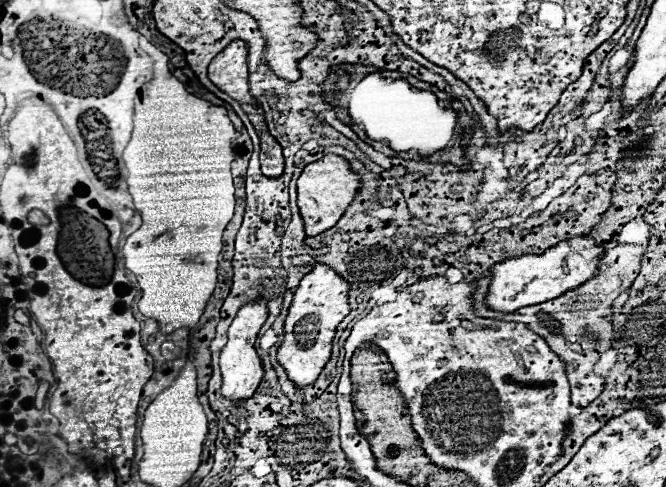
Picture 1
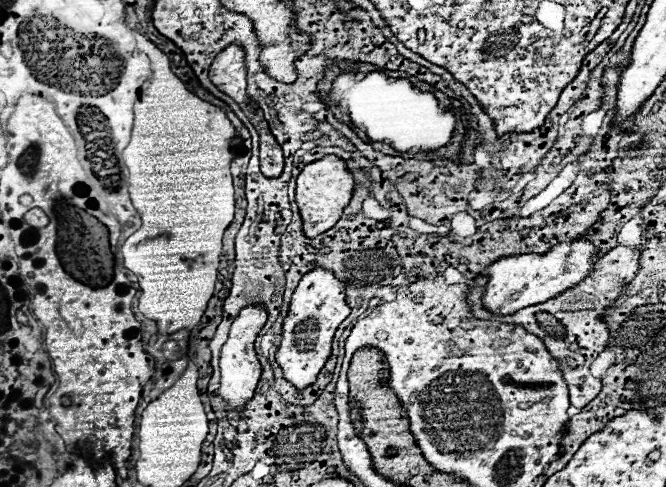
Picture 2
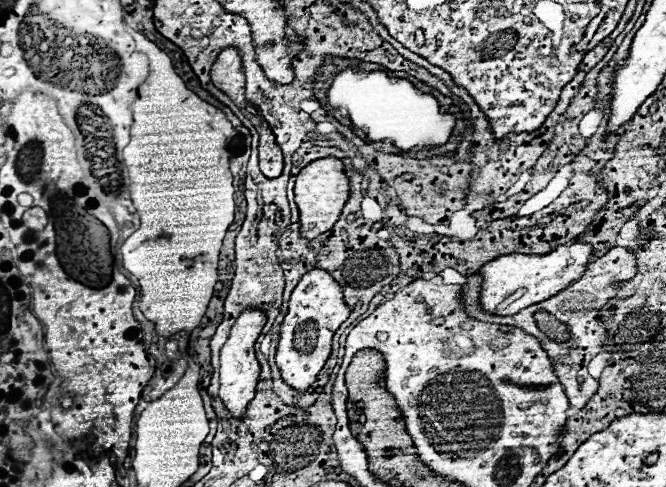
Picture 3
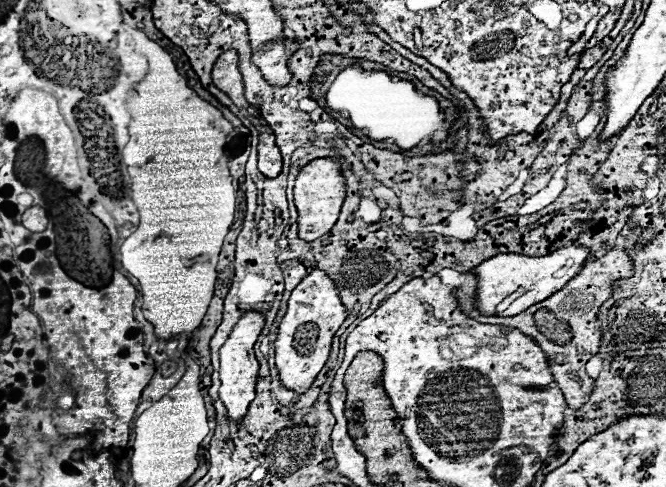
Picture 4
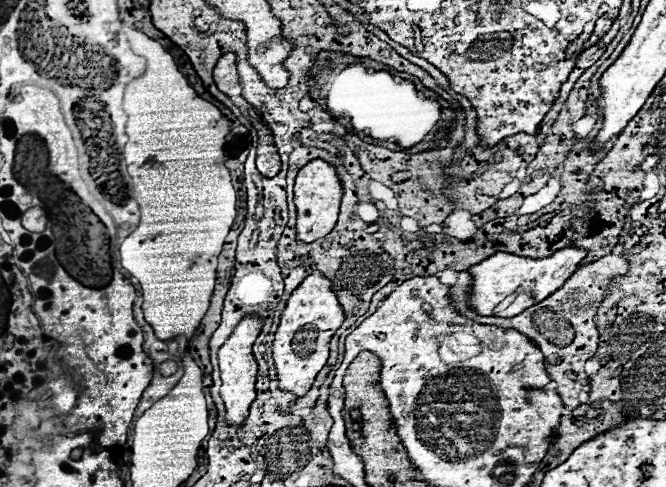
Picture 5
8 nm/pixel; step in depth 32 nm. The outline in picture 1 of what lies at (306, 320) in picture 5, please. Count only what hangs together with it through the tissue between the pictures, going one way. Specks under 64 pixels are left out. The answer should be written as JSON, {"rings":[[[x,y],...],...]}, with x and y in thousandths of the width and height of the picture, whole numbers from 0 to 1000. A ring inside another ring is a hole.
{"rings":[[[474,542],[468,559],[462,559],[450,575],[435,624],[435,641],[426,661],[426,698],[417,715],[417,743],[444,793],[456,797],[468,789],[495,739],[505,669],[526,645],[523,595],[523,579],[486,542]]]}

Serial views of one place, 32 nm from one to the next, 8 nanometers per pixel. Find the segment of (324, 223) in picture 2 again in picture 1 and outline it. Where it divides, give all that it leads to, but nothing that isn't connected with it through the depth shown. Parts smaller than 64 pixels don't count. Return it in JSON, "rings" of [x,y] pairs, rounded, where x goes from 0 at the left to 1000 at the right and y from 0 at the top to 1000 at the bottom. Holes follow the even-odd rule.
{"rings":[[[489,316],[483,329],[462,337],[447,366],[447,427],[456,452],[459,485],[477,485],[498,468],[511,452],[517,431],[529,419],[529,407],[535,402],[538,386],[541,370],[526,349],[523,329],[514,320]]]}

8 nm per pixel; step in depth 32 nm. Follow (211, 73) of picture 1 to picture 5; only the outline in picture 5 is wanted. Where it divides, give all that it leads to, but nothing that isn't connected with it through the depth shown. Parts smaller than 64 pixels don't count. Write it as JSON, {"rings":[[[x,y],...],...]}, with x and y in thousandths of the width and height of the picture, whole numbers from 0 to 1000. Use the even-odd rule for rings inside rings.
{"rings":[[[348,107],[336,111],[327,123],[321,140],[321,168],[339,197],[345,197],[345,205],[363,226],[363,234],[372,238],[375,214],[363,201],[363,177],[357,172],[357,148],[354,148],[354,115]]]}

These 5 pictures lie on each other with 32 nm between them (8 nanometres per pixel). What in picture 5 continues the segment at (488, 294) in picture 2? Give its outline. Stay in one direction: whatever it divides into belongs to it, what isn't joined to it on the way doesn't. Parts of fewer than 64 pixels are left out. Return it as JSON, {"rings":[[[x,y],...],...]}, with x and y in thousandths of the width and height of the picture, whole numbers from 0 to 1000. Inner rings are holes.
{"rings":[[[862,505],[835,513],[829,526],[820,530],[787,530],[775,522],[760,522],[760,517],[745,517],[733,526],[730,534],[718,538],[715,546],[706,546],[703,559],[709,563],[709,587],[703,600],[703,628],[706,637],[715,637],[715,645],[727,649],[751,649],[751,653],[769,653],[796,628],[805,628],[817,612],[823,612],[829,600],[835,600],[871,546],[871,538],[880,530],[880,513],[868,513]],[[772,604],[769,624],[754,637],[742,641],[745,628]]]}

